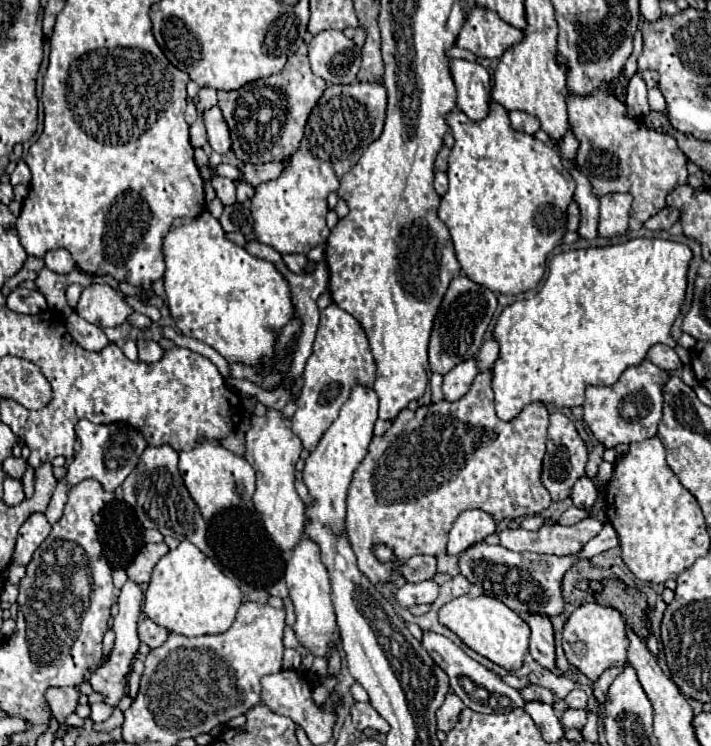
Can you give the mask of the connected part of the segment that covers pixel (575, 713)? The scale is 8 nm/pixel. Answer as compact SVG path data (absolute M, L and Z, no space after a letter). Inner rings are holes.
M568 709L562 713L560 723L564 725L564 729L582 729L586 725L586 711L584 709Z

